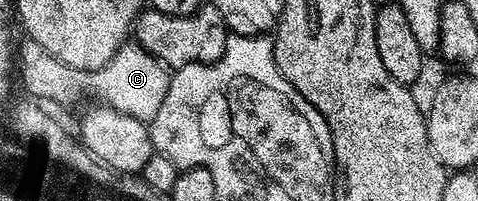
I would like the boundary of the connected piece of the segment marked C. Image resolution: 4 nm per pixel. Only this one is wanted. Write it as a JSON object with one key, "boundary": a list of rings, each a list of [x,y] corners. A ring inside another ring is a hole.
{"boundary":[[[23,37],[16,48],[16,72],[29,97],[40,102],[48,100],[56,104],[68,104],[88,93],[96,96],[103,105],[109,106],[138,120],[150,122],[169,89],[169,71],[156,57],[134,42],[126,42],[117,50],[113,58],[98,71],[78,70],[59,62],[48,50],[43,49],[33,39]]]}

